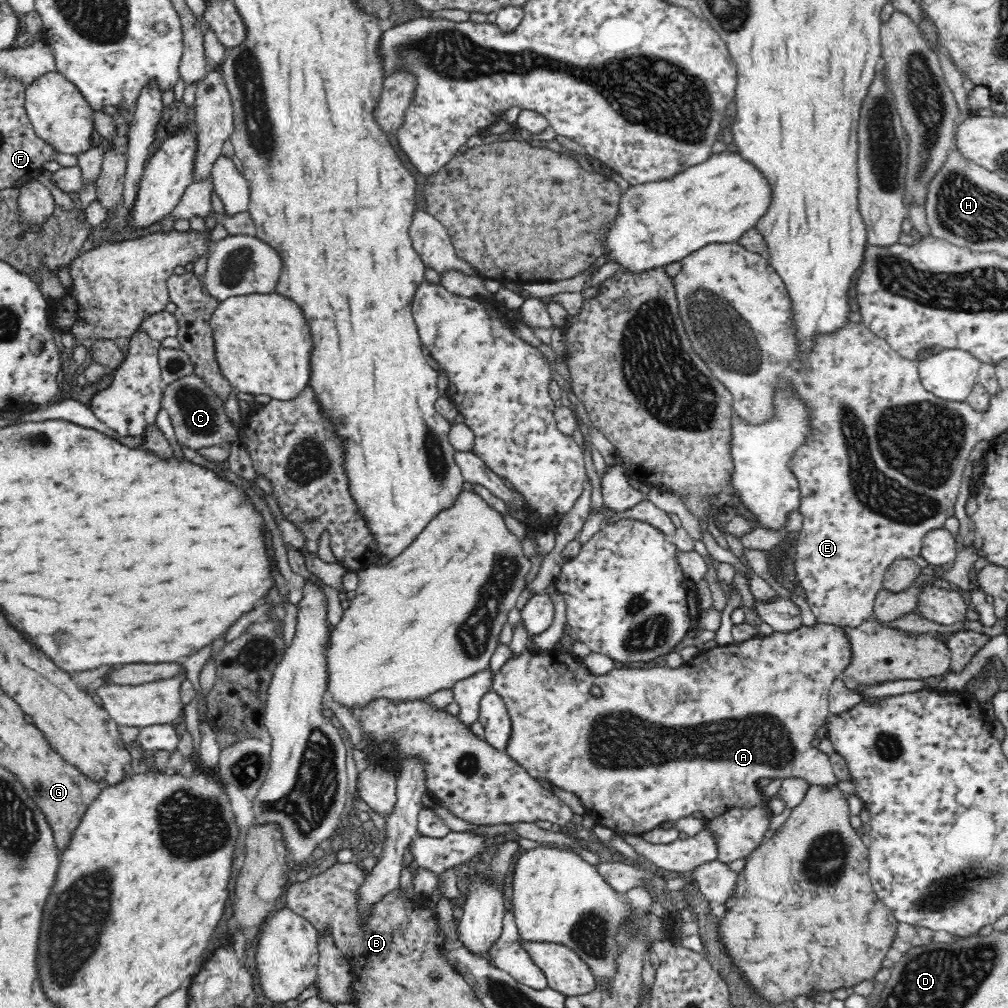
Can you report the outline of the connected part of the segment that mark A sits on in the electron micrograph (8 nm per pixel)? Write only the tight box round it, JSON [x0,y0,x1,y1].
[491,623,852,863]

